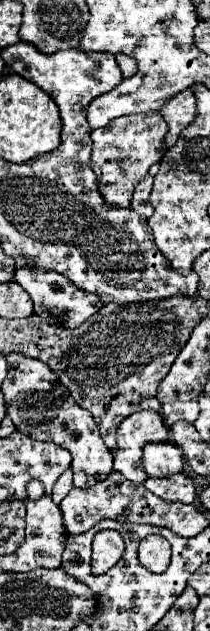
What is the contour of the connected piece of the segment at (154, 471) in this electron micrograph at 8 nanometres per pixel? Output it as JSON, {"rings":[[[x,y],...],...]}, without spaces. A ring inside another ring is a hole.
{"rings":[[[150,443],[144,453],[144,469],[152,477],[166,477],[184,469],[182,451],[174,443]]]}

